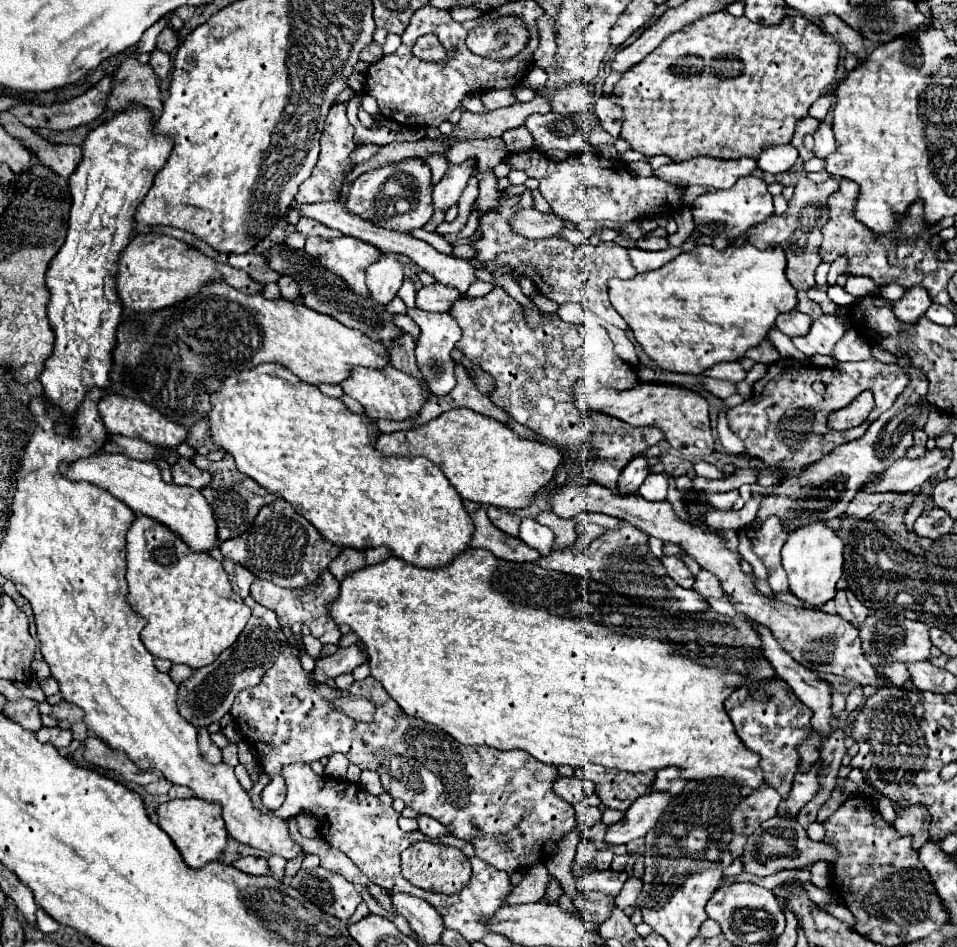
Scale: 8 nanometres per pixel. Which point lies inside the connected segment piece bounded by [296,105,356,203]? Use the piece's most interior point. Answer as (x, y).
(322, 185)

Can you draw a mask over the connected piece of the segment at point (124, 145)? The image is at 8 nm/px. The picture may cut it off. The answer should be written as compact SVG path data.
M132 105L126 113L116 113L110 121L96 127L82 145L82 161L68 179L72 209L70 227L62 249L50 263L46 287L50 291L48 301L48 321L54 331L54 351L46 359L40 381L44 385L44 395L54 401L66 415L74 415L76 407L84 401L90 389L108 389L112 371L112 353L116 347L116 331L122 323L122 303L116 293L116 263L130 243L134 213L146 193L152 187L154 175L166 165L172 141L170 137L152 135L154 121L152 113L140 105Z

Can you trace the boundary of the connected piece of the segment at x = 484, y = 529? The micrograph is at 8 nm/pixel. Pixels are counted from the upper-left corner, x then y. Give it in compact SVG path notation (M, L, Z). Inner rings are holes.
M480 507L470 517L474 523L470 547L484 547L484 549L492 551L498 559L504 559L504 561L516 561L516 563L538 561L540 553L536 549L528 547L518 537L510 537L510 535L502 533L498 527L494 527L490 523L490 519L486 515L486 507Z

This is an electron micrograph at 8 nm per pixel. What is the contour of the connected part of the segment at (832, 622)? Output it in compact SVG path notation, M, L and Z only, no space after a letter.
M574 483L574 485L566 485L566 487L554 487L554 491L550 491L550 497L552 497L550 509L558 517L572 519L582 511L598 511L598 513L606 513L606 515L618 517L622 521L628 521L630 525L634 525L636 529L644 531L650 537L678 545L682 549L682 553L690 555L702 569L714 573L718 577L718 581L722 581L724 595L730 597L730 603L734 605L734 609L738 613L742 613L750 621L770 629L770 633L782 645L782 649L794 661L804 665L806 669L816 671L816 673L842 675L846 679L858 681L860 685L870 685L870 683L878 683L878 687L888 685L888 679L880 681L876 669L864 659L858 629L854 625L844 621L840 615L828 615L824 611L814 611L808 607L794 607L794 605L786 605L786 603L780 603L776 599L764 597L754 587L752 579L742 571L740 555L736 551L730 551L726 547L724 539L720 539L718 535L704 533L698 525L678 517L668 501L652 503L652 501L642 499L640 495L616 497L610 489L596 485L596 483L592 483L592 485L576 485Z

